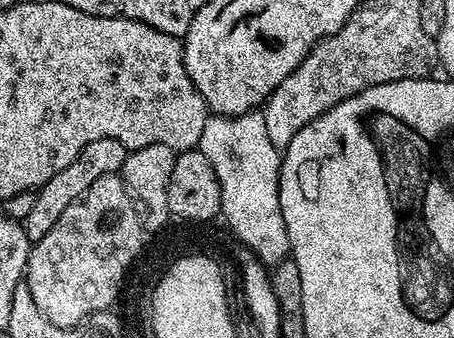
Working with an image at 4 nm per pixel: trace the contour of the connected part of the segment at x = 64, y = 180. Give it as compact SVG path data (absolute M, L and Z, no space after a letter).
M102 137L99 141L91 141L91 145L87 145L87 149L83 149L83 153L79 153L79 157L75 157L75 161L71 161L71 165L67 165L67 169L59 169L59 173L55 173L55 177L51 177L51 181L38 187L35 205L23 221L30 244L47 237L47 233L54 227L55 221L59 221L63 209L67 209L67 205L71 205L76 199L83 197L83 193L87 193L87 189L91 189L91 185L95 185L95 181L99 181L99 177L118 174L129 153L122 143L111 137Z

